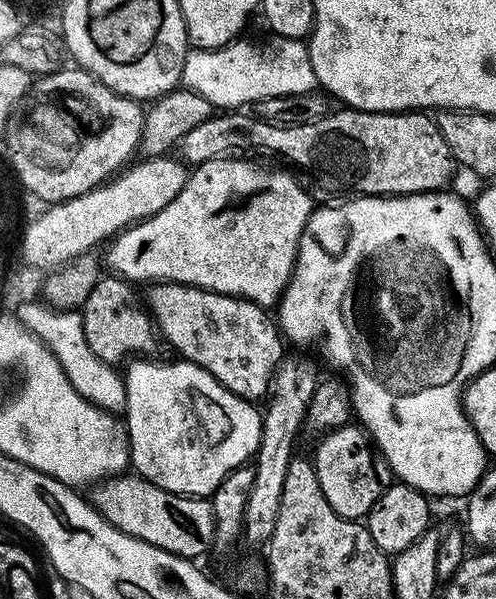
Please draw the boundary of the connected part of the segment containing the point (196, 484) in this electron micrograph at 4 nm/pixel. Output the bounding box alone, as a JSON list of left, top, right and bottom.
[124,359,263,498]

